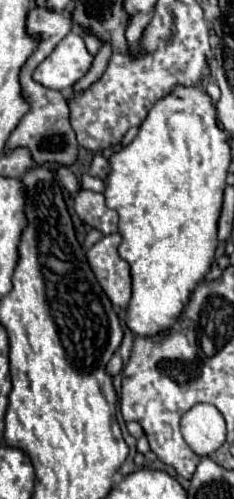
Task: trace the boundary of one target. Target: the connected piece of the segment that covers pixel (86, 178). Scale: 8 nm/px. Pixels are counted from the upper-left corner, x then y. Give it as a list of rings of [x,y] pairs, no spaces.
[[[84,174],[81,178],[81,187],[94,192],[103,192],[105,185],[101,179]]]

